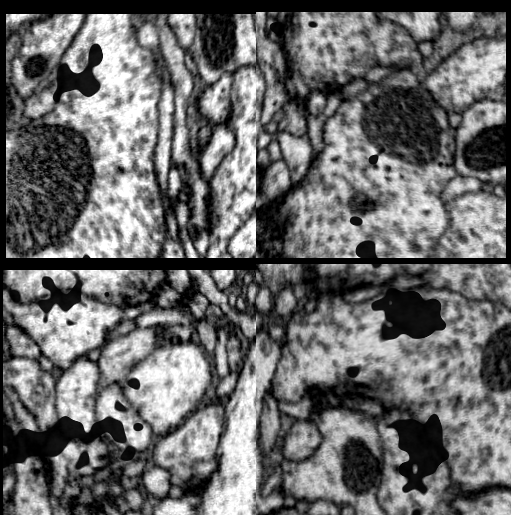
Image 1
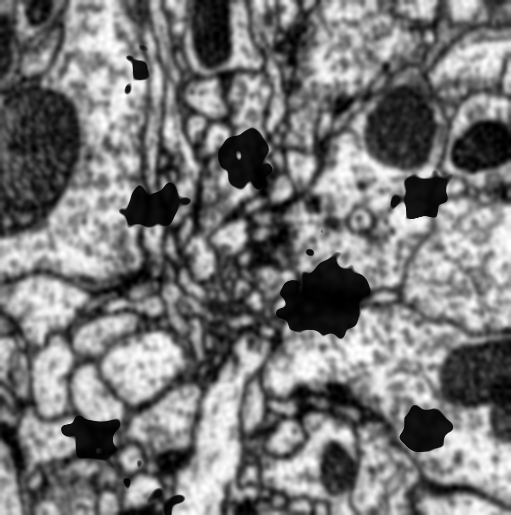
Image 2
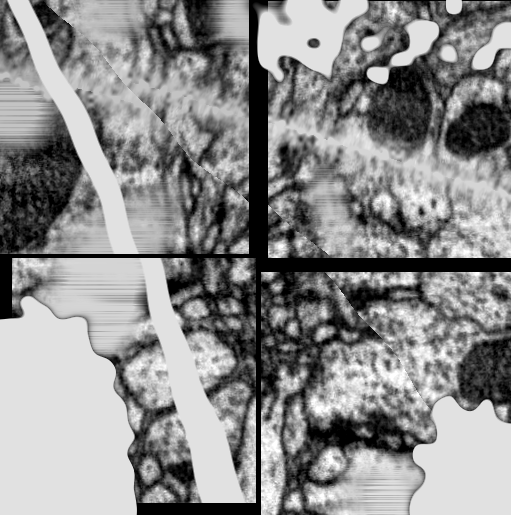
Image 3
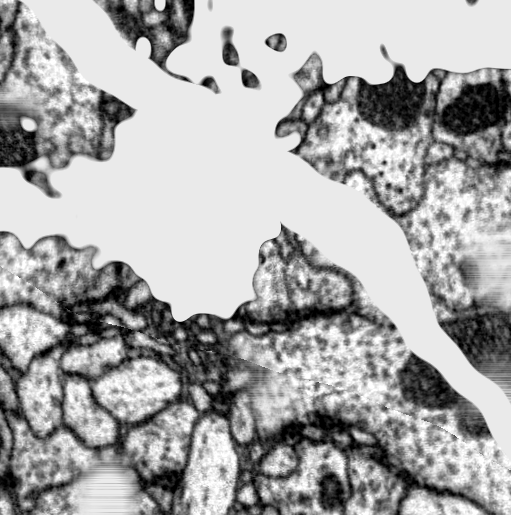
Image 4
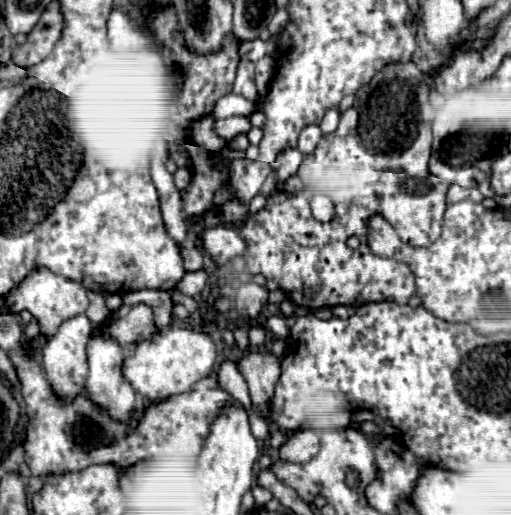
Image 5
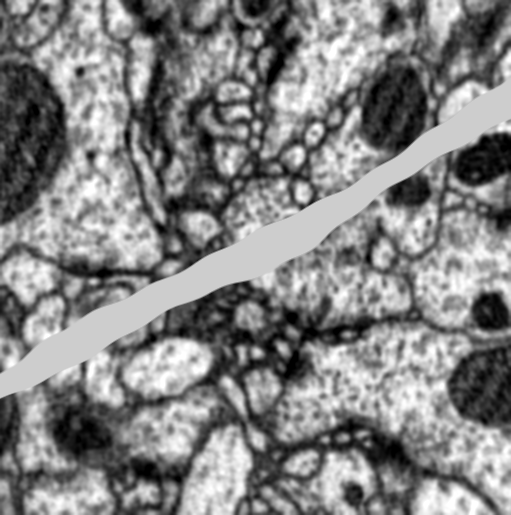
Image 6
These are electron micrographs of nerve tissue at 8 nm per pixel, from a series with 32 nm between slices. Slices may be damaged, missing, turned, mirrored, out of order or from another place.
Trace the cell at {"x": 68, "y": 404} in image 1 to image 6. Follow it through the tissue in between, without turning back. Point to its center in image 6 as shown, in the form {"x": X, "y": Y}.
{"x": 44, "y": 330}

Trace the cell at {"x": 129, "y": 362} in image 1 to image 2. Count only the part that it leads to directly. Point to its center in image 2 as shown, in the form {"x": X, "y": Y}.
{"x": 90, "y": 341}

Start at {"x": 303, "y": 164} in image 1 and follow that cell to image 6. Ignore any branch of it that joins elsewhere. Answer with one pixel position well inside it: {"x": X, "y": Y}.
{"x": 293, "y": 158}

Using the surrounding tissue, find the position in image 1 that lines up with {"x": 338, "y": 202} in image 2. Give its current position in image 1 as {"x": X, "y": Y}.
{"x": 336, "y": 182}

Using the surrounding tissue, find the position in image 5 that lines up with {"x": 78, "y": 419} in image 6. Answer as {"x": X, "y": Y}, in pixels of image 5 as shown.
{"x": 88, "y": 420}

